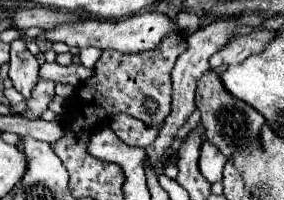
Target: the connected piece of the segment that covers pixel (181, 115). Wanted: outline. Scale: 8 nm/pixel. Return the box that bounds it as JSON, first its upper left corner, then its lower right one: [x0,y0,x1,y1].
[145,16,265,170]

